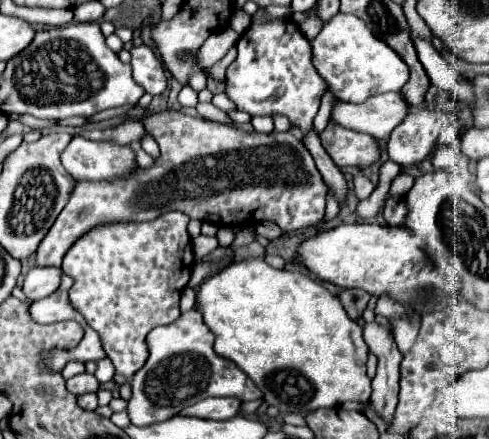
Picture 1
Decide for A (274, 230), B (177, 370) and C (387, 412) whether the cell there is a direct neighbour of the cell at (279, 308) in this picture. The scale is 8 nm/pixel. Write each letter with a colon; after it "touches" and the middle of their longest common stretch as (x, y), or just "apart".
A: apart
B: touches (223, 356)
C: touches (364, 340)

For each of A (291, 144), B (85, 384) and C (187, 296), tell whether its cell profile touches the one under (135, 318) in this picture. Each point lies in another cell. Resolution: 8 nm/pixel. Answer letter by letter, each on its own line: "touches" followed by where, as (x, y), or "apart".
A: touches (123, 221)
B: apart
C: touches (179, 299)

